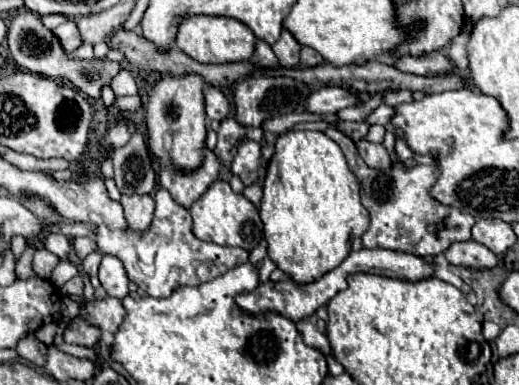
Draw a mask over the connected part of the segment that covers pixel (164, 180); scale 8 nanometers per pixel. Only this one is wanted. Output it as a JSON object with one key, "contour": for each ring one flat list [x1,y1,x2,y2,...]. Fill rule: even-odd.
{"contour":[[205,150,203,166,195,172,181,174,173,166,165,166,159,174,159,184,185,208,191,208,195,200,199,200,207,186,211,186,217,180,219,174,219,160,211,150]]}

